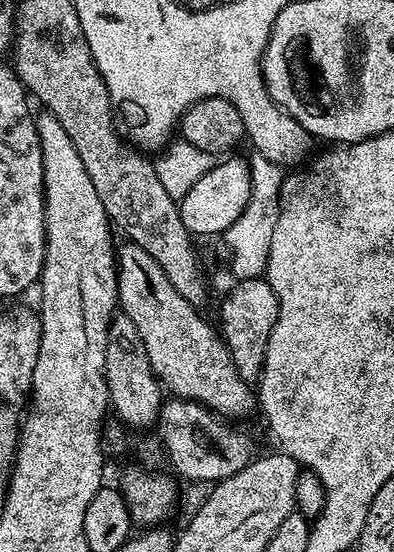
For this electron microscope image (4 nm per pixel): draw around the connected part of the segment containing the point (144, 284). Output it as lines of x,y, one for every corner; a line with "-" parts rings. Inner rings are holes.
127,241
124,244
124,247
118,248
115,264
119,307
122,314
127,315
129,321
133,321
133,325
137,325
137,333
141,333
141,341
145,341
145,353
149,353
149,365
160,384
174,398
192,399
194,403
201,403
225,417
243,421
251,410
256,410
257,395
252,384
246,383
237,373
229,357
229,349
223,343
222,334
213,326
212,320
210,323
209,320
199,316
200,308
185,301
184,297
173,289
172,282
162,272
161,266
153,257
143,252
133,242

